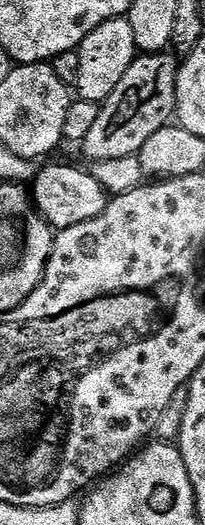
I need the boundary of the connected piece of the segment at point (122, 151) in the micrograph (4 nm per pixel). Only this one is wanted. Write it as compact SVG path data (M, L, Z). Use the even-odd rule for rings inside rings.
M141 54L131 62L127 74L123 74L123 82L119 82L119 86L115 86L115 90L101 105L99 118L95 118L95 126L91 126L91 131L87 133L87 138L83 142L85 156L89 162L137 155L141 151L143 142L147 142L147 138L151 138L151 134L166 127L174 119L177 106L177 69L179 64L172 55L170 56L169 54Z

